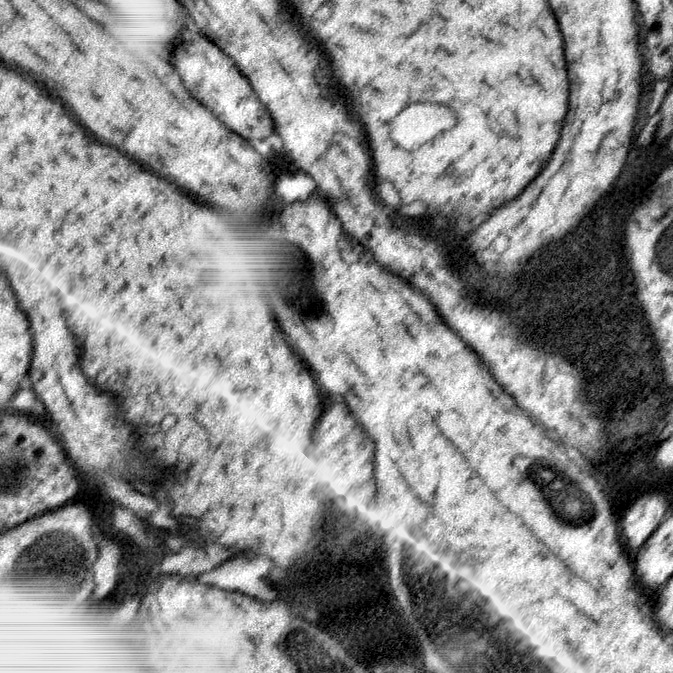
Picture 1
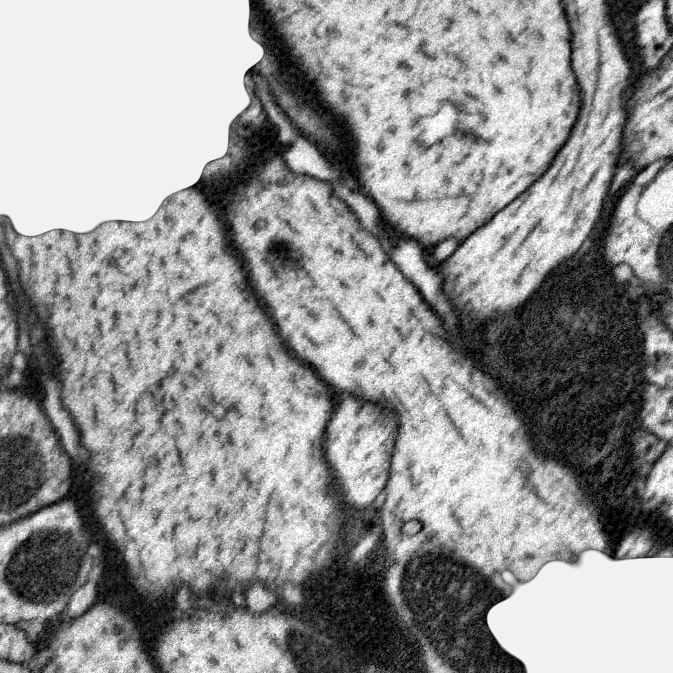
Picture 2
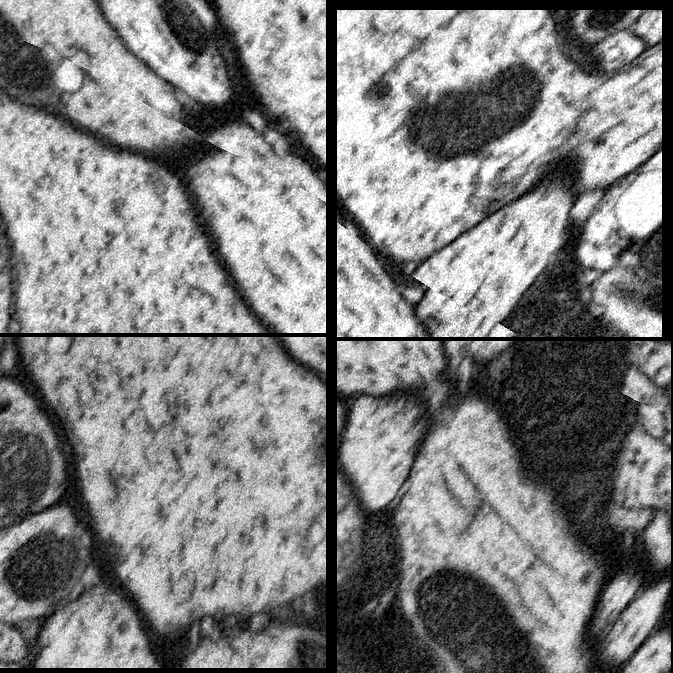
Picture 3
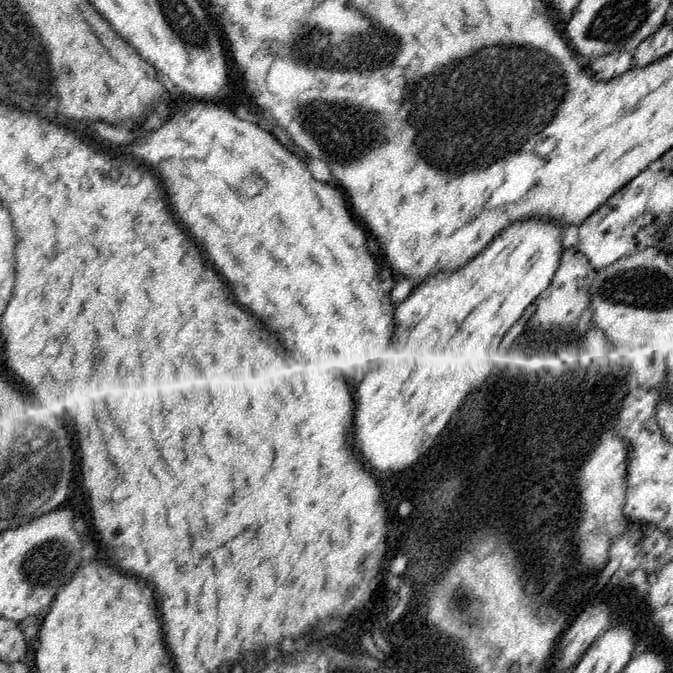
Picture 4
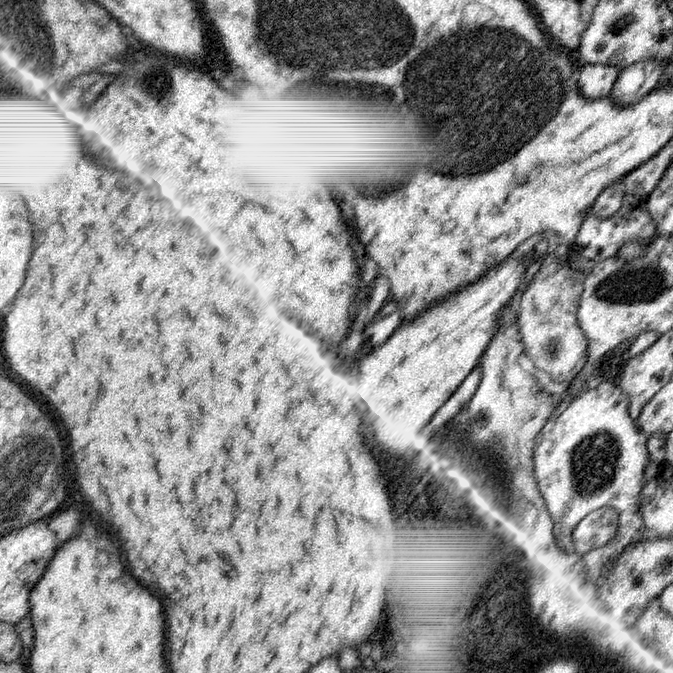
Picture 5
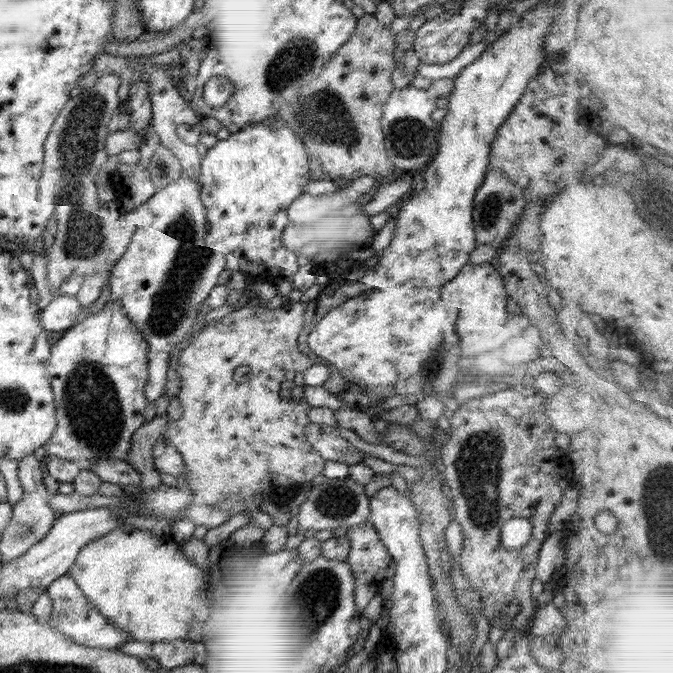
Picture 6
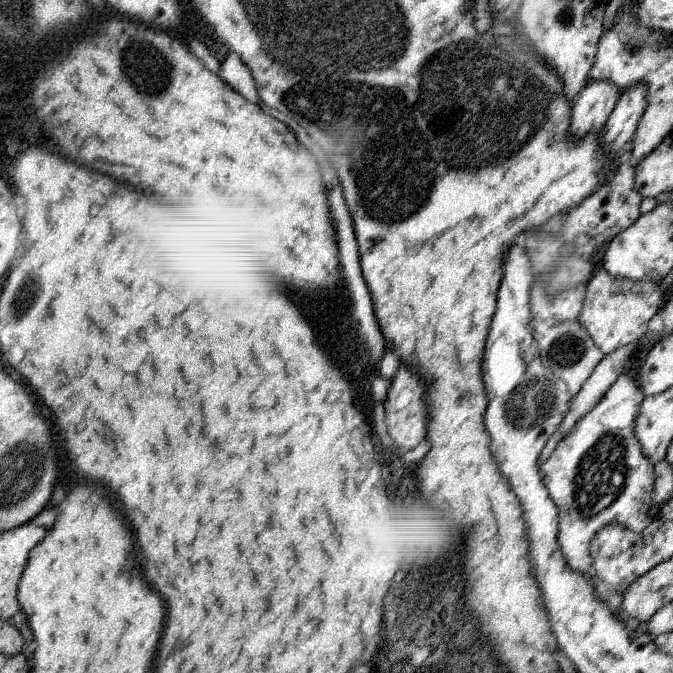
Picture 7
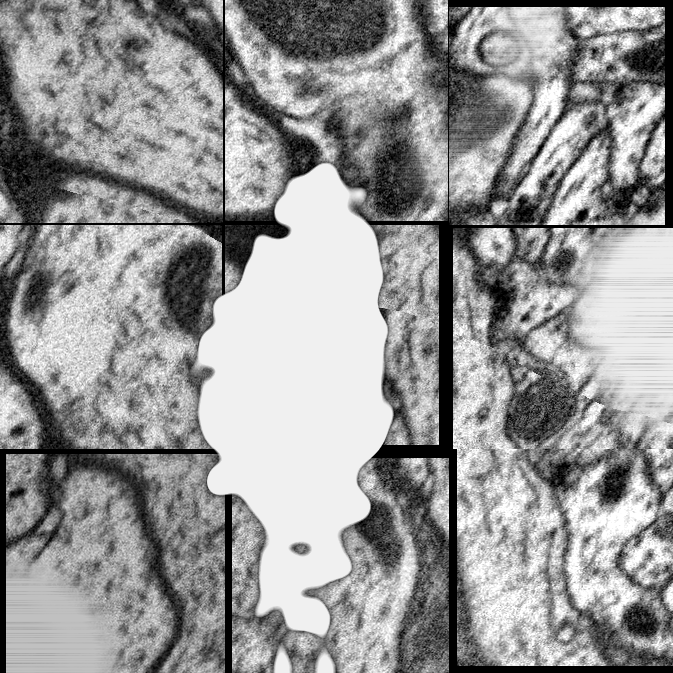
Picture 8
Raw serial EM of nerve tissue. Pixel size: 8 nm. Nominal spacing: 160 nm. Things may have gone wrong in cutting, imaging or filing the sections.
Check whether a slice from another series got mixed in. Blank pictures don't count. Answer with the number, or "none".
6

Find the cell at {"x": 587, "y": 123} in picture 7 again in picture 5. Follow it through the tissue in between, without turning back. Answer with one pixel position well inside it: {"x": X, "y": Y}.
{"x": 595, "y": 82}

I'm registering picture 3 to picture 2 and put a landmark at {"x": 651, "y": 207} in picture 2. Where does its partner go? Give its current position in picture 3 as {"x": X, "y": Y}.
{"x": 629, "y": 211}

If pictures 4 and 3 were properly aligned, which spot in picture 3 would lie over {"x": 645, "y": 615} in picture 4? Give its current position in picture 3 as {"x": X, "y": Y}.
{"x": 644, "y": 625}

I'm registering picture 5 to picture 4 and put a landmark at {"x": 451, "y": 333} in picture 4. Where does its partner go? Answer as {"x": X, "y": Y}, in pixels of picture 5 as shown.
{"x": 455, "y": 327}

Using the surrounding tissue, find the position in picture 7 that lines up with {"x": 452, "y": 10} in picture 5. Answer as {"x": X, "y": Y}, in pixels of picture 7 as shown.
{"x": 456, "y": 14}

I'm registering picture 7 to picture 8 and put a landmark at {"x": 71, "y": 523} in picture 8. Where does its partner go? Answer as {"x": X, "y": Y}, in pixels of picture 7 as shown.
{"x": 58, "y": 515}

